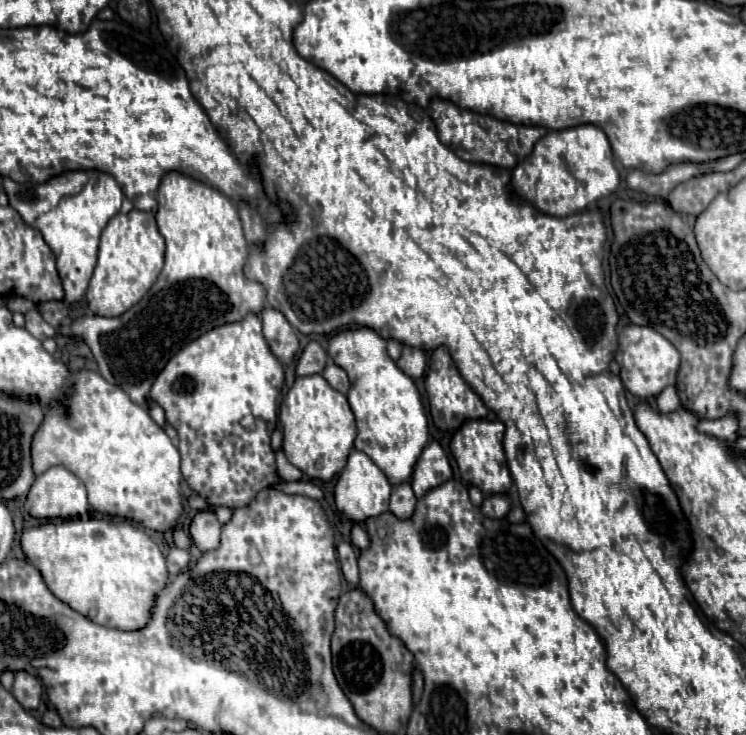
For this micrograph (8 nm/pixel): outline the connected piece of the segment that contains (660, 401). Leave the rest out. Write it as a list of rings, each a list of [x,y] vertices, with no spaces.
[[[668,386],[666,390],[662,390],[656,398],[656,404],[658,404],[658,410],[660,412],[674,412],[676,408],[680,408],[680,398],[678,398],[678,390],[676,386]]]

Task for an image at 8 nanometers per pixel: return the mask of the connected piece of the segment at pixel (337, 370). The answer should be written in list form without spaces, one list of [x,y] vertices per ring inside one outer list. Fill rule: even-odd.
[[[328,362],[328,364],[326,364],[326,370],[322,372],[322,376],[328,380],[328,384],[330,384],[334,390],[338,390],[338,392],[342,392],[342,394],[348,394],[350,382],[348,382],[348,376],[346,376],[344,368],[340,368],[340,366],[334,364],[334,362]]]

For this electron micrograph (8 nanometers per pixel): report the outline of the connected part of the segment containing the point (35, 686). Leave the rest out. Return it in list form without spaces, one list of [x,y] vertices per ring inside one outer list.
[[[16,672],[16,680],[14,680],[14,688],[12,688],[14,698],[26,708],[26,710],[34,710],[40,704],[40,696],[42,696],[42,684],[36,676],[28,674],[28,672]]]

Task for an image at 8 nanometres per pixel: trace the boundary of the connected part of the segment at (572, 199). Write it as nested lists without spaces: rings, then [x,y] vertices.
[[[580,124],[574,128],[548,132],[512,170],[510,178],[512,190],[522,200],[550,216],[570,216],[578,210],[584,210],[588,204],[612,194],[618,182],[620,176],[614,166],[610,142],[594,124]]]

